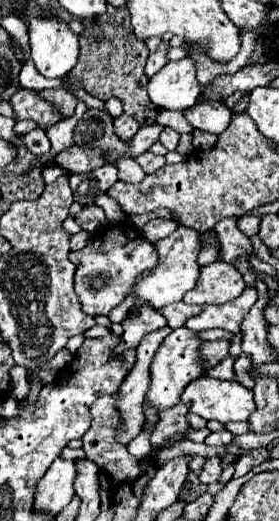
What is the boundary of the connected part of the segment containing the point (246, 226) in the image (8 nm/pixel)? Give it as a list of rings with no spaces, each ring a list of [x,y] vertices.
[[[246,214],[246,216],[242,216],[242,218],[238,220],[238,228],[240,228],[240,232],[244,232],[246,236],[252,236],[252,234],[256,234],[258,228],[260,228],[260,218]]]

